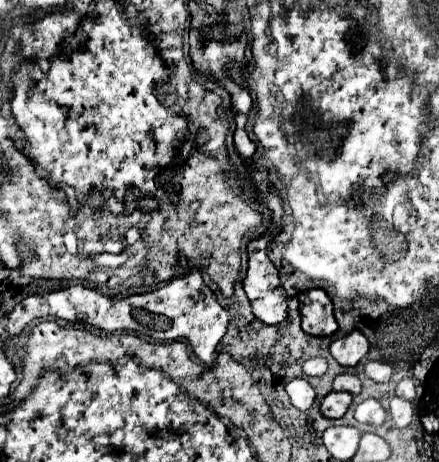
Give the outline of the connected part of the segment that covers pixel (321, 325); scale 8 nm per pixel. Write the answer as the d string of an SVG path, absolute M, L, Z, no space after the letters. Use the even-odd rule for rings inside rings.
M322 289L306 291L310 303L302 303L302 329L308 335L332 335L338 331L338 323L334 319L332 301Z

